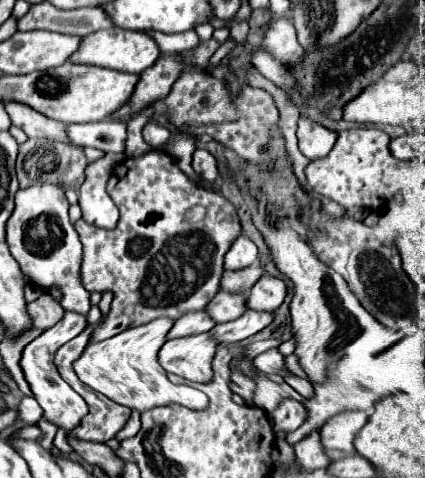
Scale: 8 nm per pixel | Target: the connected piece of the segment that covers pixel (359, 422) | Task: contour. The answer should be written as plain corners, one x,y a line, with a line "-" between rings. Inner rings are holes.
347,411
331,417
323,427
321,427
321,443
325,449
339,449
351,453
353,441
357,437
357,431
365,425
367,415
361,411

